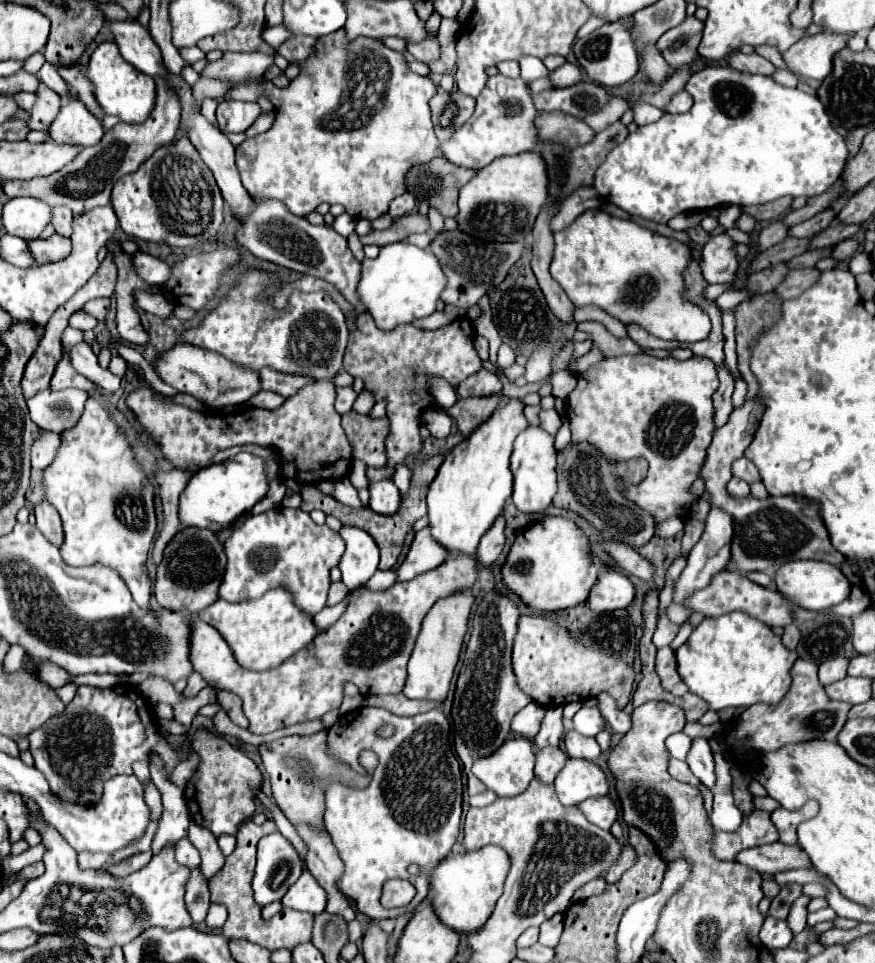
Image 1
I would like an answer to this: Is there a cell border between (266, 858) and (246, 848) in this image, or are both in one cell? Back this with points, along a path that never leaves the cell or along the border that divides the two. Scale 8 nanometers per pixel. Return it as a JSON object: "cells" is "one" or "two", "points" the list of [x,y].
{"cells":"two","points":[[262,908],[254,900],[252,890],[252,878],[256,869],[257,847],[259,841],[265,835],[270,835],[276,830]]}

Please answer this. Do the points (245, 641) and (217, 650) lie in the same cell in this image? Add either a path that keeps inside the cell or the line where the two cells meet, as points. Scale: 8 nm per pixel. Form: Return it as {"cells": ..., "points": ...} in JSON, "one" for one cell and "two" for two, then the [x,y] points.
{"cells":"two","points":[[198,616],[199,619],[217,629],[223,636],[223,639],[231,648],[237,663],[241,667],[251,671],[266,671],[275,668]]}

